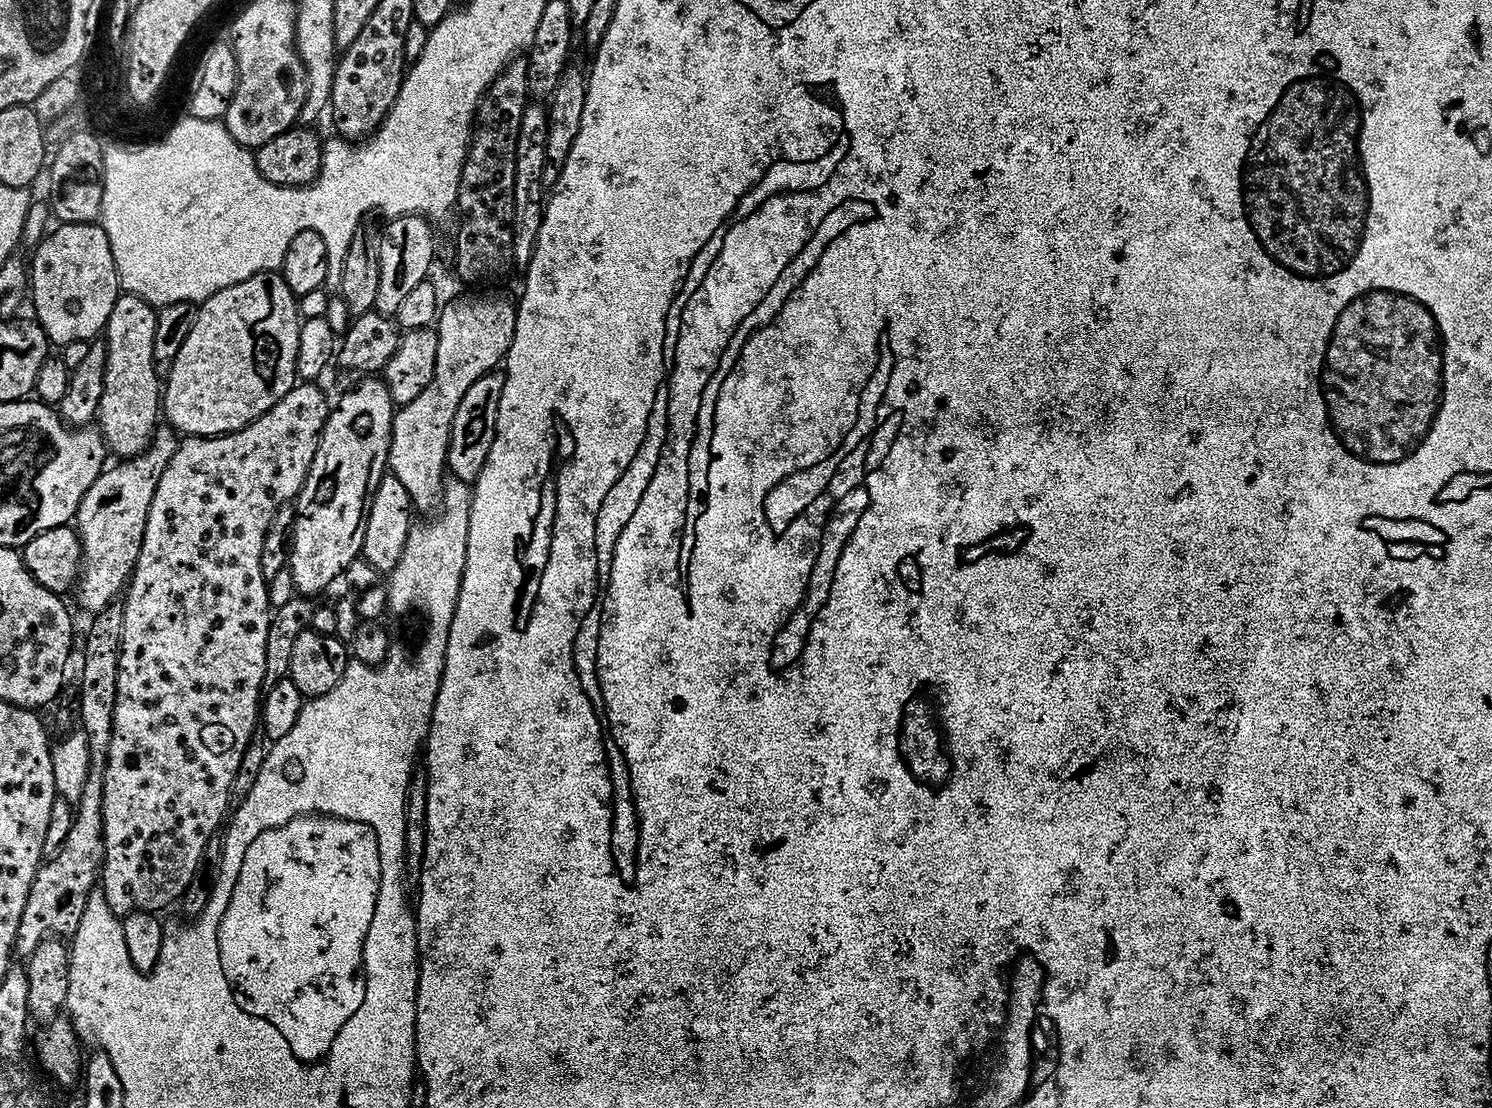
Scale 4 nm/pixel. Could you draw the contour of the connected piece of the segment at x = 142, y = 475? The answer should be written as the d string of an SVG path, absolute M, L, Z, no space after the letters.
M160 466L110 468L105 474L97 475L80 501L76 519L73 525L68 525L68 532L74 538L74 550L78 550L74 574L78 578L80 602L92 614L102 613L115 605L118 600L116 595L127 589L136 571L150 506L163 473Z

